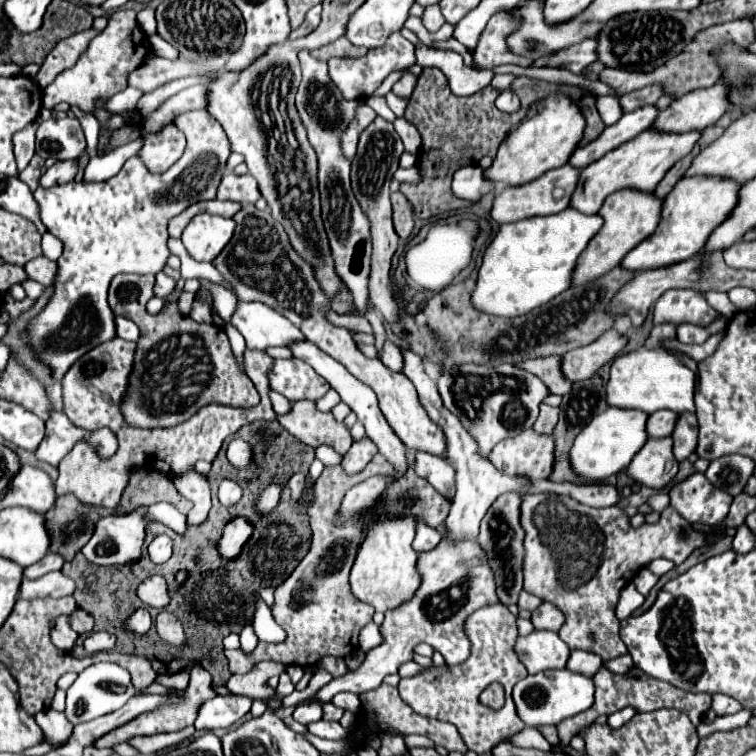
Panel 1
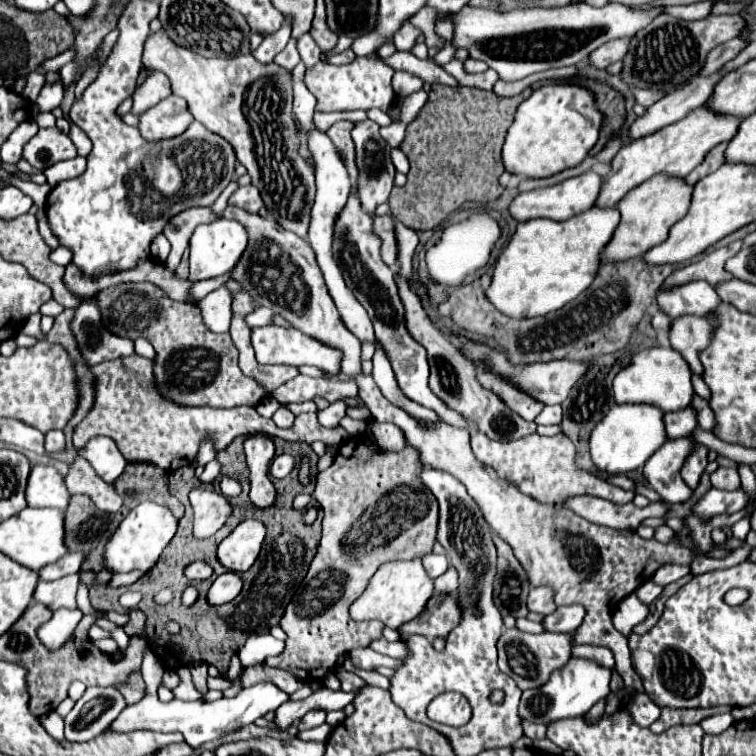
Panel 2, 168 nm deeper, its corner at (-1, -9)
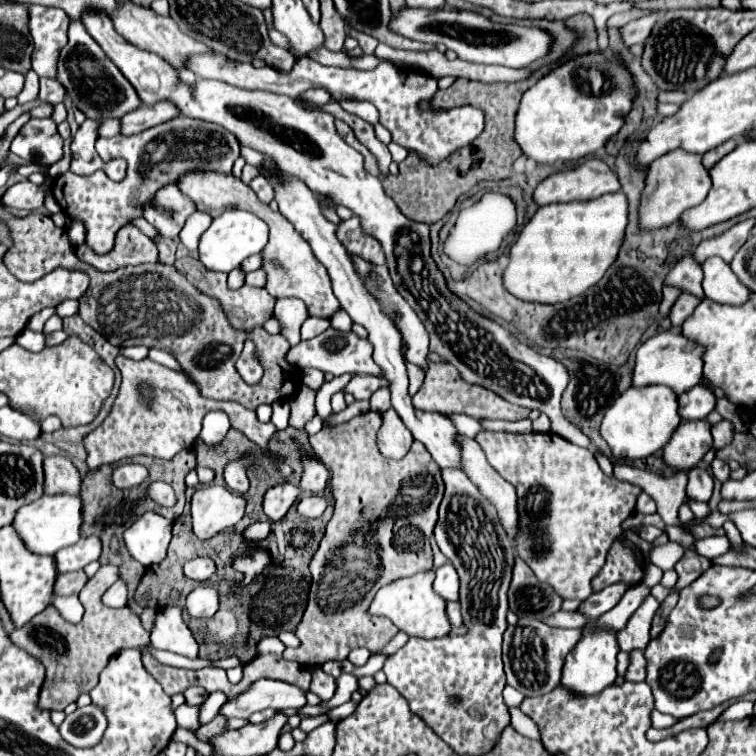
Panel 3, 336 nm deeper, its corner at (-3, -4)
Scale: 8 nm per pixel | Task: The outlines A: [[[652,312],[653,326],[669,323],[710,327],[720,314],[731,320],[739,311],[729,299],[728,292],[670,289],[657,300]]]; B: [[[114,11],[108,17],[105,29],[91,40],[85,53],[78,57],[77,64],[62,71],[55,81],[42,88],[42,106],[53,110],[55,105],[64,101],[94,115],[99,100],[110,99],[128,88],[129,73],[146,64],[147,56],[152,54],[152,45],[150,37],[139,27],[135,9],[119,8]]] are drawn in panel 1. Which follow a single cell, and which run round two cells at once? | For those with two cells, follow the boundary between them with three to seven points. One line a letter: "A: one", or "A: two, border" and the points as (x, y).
A: two, border (702, 292), (701, 295), (720, 313)
B: one

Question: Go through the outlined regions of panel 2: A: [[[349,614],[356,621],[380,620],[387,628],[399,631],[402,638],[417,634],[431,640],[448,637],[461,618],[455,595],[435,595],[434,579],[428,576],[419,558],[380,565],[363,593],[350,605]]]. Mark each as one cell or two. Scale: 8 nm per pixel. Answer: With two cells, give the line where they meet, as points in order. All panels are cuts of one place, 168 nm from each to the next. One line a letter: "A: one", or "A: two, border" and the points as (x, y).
A: two, border (434, 595), (429, 599), (421, 612), (414, 619), (406, 622), (399, 630)

